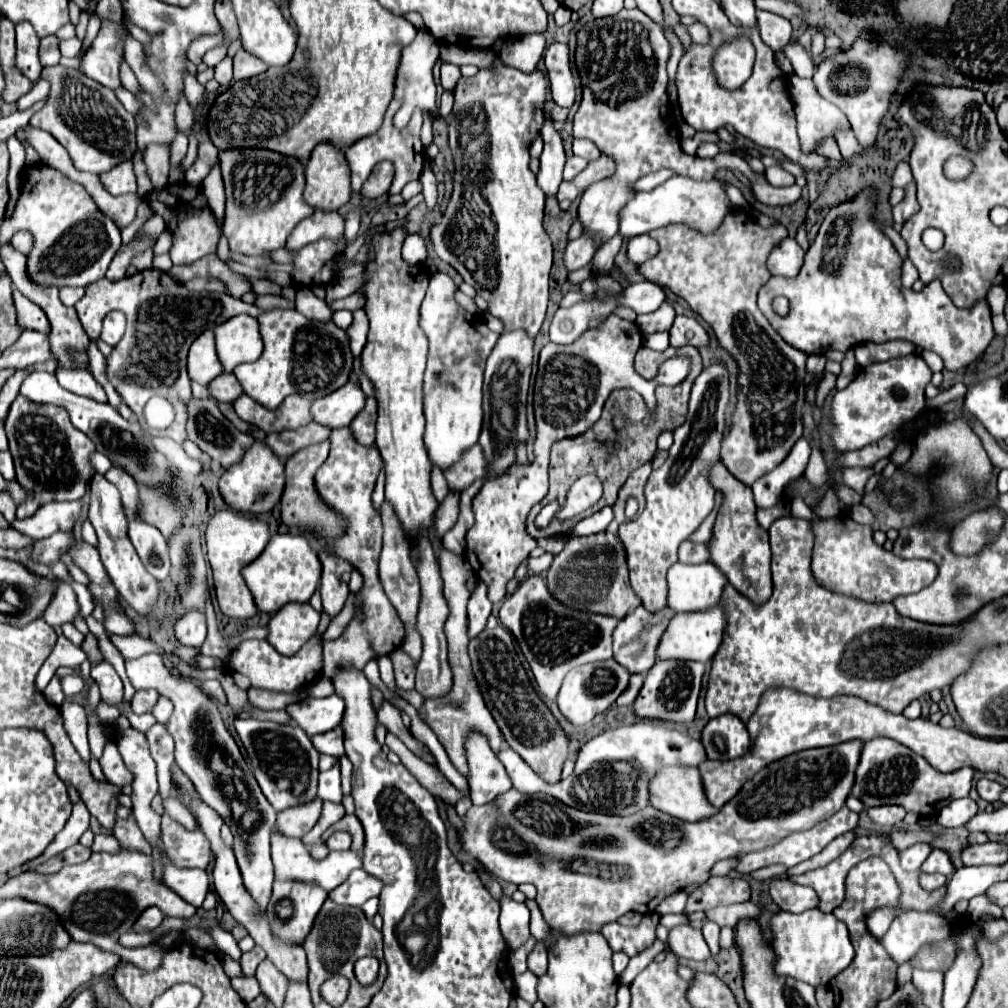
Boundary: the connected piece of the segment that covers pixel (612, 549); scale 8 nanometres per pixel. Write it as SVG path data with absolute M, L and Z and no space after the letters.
M646 462L628 476L628 480L624 482L624 486L618 492L620 497L612 506L614 520L610 522L610 526L604 532L590 534L590 536L570 536L566 540L564 550L554 556L554 562L552 562L550 570L546 572L546 584L548 584L550 594L556 600L560 600L562 604L566 604L570 608L572 608L572 602L574 602L574 610L606 614L606 616L614 616L618 620L622 620L624 616L628 616L632 610L636 610L640 606L640 600L630 590L626 554L624 554L624 546L622 546L620 538L616 536L616 530L618 530L620 524L626 521L624 510L628 496L638 498L638 502L640 502L638 512L642 512L642 508L644 508L644 486L646 486L650 472L652 472L652 462Z

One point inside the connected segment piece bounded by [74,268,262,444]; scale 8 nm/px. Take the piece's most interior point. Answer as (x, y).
(163, 318)

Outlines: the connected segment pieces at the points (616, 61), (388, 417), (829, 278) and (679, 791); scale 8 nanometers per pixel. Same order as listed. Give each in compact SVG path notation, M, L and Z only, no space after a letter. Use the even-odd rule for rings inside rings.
M622 10L612 18L592 20L578 32L576 66L580 70L584 96L573 119L573 137L594 142L602 154L614 156L616 162L612 176L590 184L582 194L578 220L584 224L586 232L594 232L604 242L620 228L620 210L636 194L632 184L660 168L672 168L680 176L690 176L694 180L711 180L719 169L730 168L742 172L750 180L758 200L768 206L784 206L800 198L802 188L798 184L776 188L764 176L754 174L740 156L720 152L714 158L704 159L682 152L678 122L666 94L666 62L670 52L664 28L640 10Z
M392 230L388 234L376 232L372 236L372 250L374 260L366 266L364 284L358 288L358 292L364 294L366 304L364 312L370 320L368 340L362 350L362 372L368 376L374 388L374 396L378 402L378 420L376 420L376 448L384 460L386 470L386 500L394 506L408 538L412 538L420 528L430 528L434 520L434 512L438 508L438 502L430 488L430 470L432 462L428 458L428 452L424 448L422 436L424 436L424 410L422 410L422 374L426 368L426 354L428 354L428 338L424 330L420 328L420 304L424 300L430 272L424 272L424 267L410 266L404 262L400 250L402 242L406 238L406 230Z
M862 196L828 212L816 240L804 256L804 266L798 276L772 276L758 294L758 308L792 348L804 352L808 346L822 344L854 346L860 342L906 338L940 354L946 370L960 370L976 362L994 338L988 302L982 300L970 310L960 310L944 294L940 282L930 282L916 294L911 288L902 287L900 264L902 258L896 248L872 220L870 198ZM838 244L846 244L846 254L840 264ZM776 294L790 300L790 314L784 318L772 310L772 298Z
M668 768L668 770L662 770L656 778L652 778L650 782L650 804L664 812L664 814L670 814L678 820L684 820L684 822L700 822L704 818L710 818L714 816L716 812L720 812L718 808L714 808L706 794L704 794L704 784L702 784L702 776L698 770L688 770L688 768Z

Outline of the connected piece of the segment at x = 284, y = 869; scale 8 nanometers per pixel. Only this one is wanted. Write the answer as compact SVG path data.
M272 834L272 862L274 862L274 876L276 880L298 880L298 882L312 882L330 892L332 888L340 886L348 874L356 868L362 868L362 856L354 854L352 850L330 852L322 860L314 860L308 848L298 838L280 838L280 834Z

